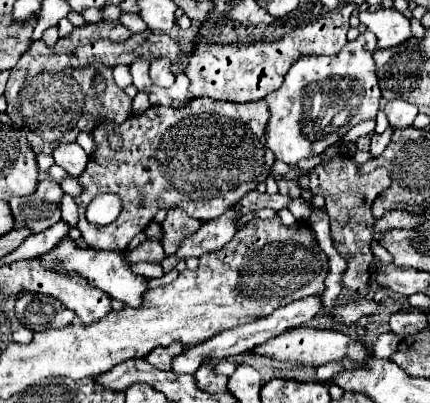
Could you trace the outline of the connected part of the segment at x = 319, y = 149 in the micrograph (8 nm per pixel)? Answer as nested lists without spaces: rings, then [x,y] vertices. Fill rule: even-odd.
[[[362,32],[354,42],[348,42],[338,56],[304,56],[290,68],[286,74],[284,84],[266,96],[268,108],[270,108],[270,122],[266,126],[266,138],[270,148],[276,154],[276,160],[282,160],[290,166],[296,166],[298,160],[322,154],[328,146],[340,140],[352,126],[376,118],[378,102],[380,102],[380,88],[378,78],[374,72],[374,54],[376,48],[376,36],[372,32]],[[338,86],[340,98],[334,104],[334,108],[328,110],[324,116],[322,110],[316,114],[312,112],[312,106],[306,106],[312,102],[312,96],[318,94],[318,88]],[[306,112],[308,116],[300,116]]]

